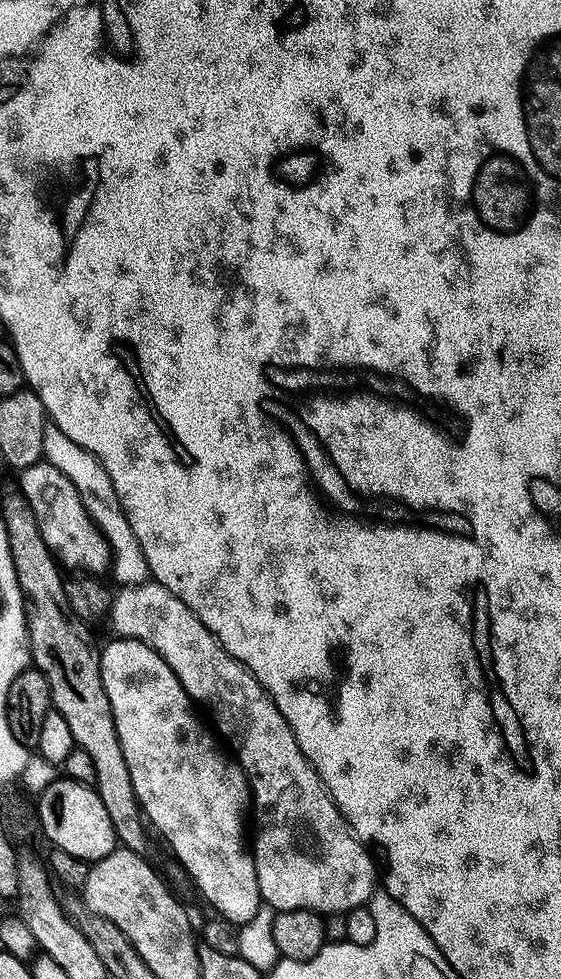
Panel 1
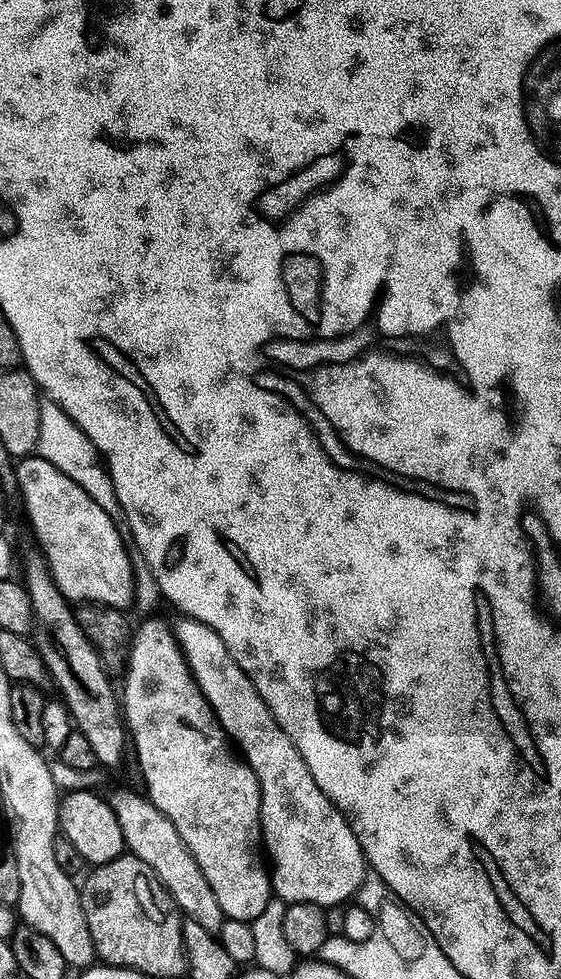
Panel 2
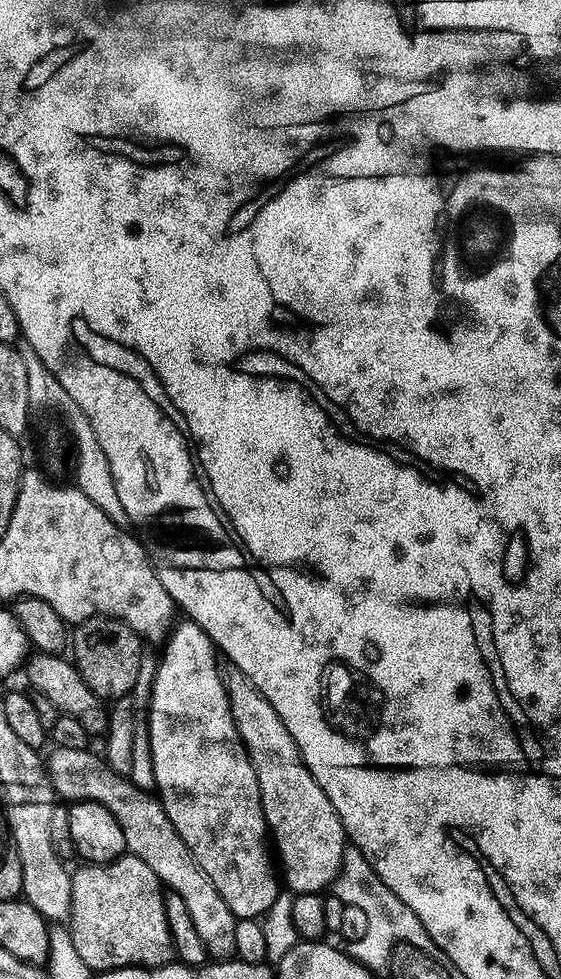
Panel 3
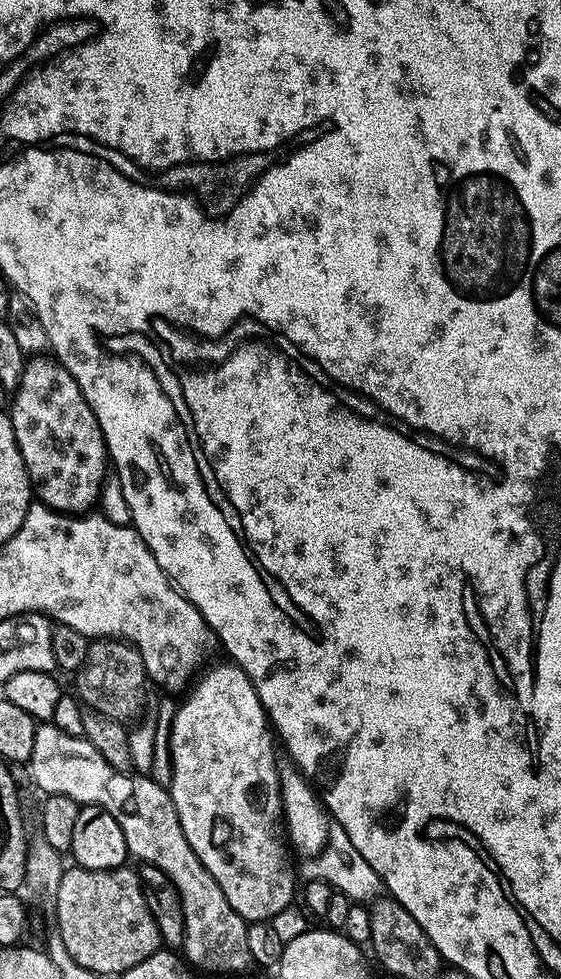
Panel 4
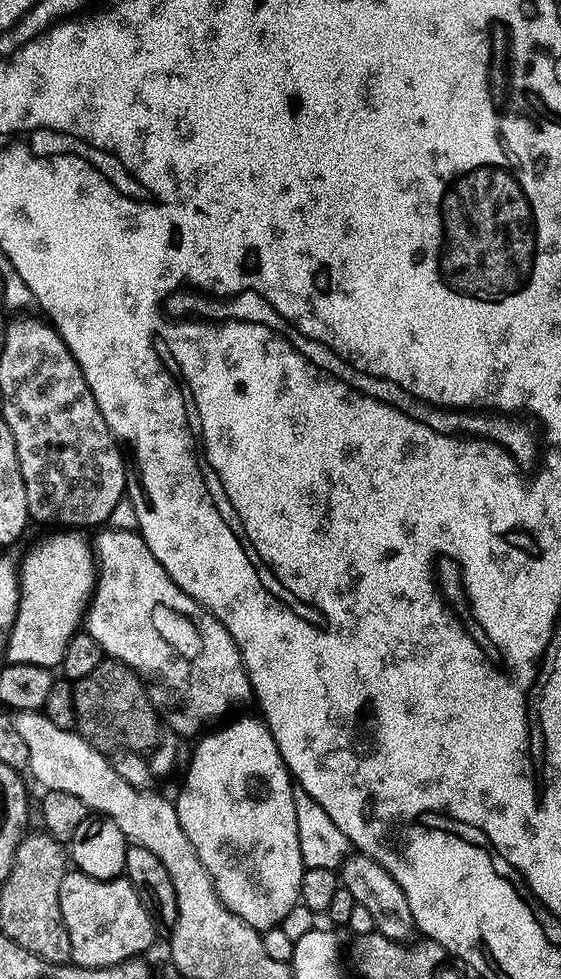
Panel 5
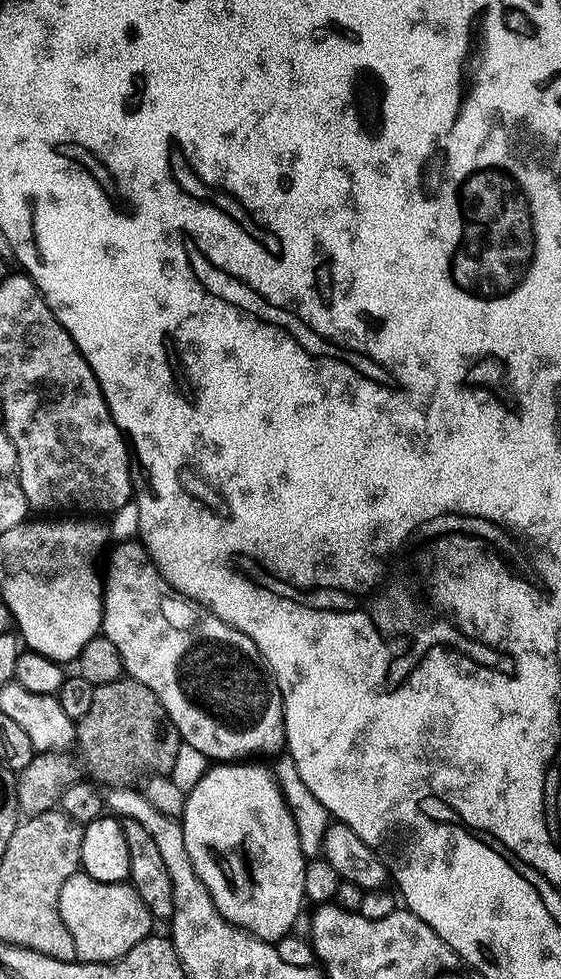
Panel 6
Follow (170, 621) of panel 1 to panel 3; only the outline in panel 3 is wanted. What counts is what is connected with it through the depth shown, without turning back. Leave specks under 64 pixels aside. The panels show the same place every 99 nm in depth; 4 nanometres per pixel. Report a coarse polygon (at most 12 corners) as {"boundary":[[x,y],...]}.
{"boundary":[[246,674],[226,683],[283,883],[331,889],[342,822]]}

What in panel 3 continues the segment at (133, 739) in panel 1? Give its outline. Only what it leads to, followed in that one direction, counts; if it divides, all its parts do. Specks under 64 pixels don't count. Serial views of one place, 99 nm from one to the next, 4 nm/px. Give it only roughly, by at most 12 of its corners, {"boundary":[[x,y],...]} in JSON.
{"boundary":[[187,618],[146,719],[155,791],[242,920],[282,891],[218,649]]}

